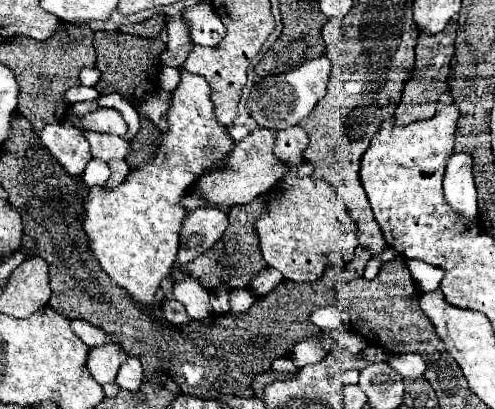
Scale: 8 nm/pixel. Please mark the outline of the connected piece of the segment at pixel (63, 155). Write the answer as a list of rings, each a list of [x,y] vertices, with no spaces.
[[[66,121],[46,125],[42,129],[40,139],[48,147],[48,151],[56,157],[56,161],[62,165],[62,169],[72,177],[82,175],[88,161],[92,159],[90,145],[82,135],[82,131],[78,131],[74,125]]]

